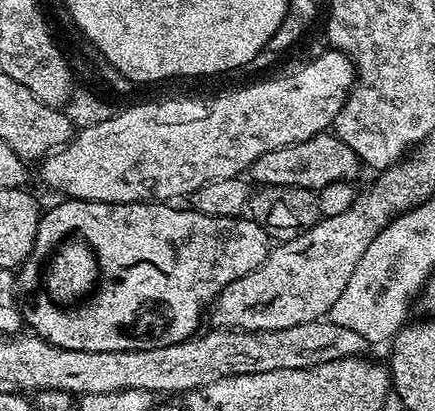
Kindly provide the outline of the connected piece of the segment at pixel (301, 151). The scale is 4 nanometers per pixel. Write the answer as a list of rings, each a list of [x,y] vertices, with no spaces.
[[[320,133],[305,141],[261,153],[261,157],[257,157],[249,169],[249,179],[252,184],[264,187],[304,187],[318,193],[323,187],[335,182],[354,180],[359,170],[359,156],[353,153],[353,149],[349,149],[349,145],[345,145],[345,141],[333,133]]]

